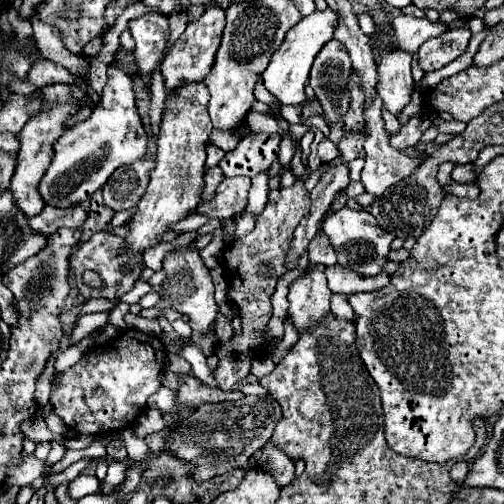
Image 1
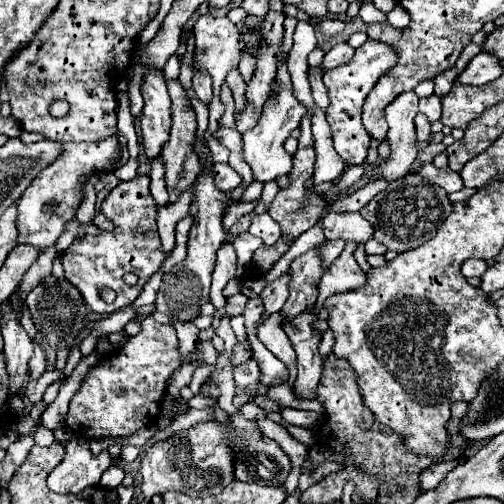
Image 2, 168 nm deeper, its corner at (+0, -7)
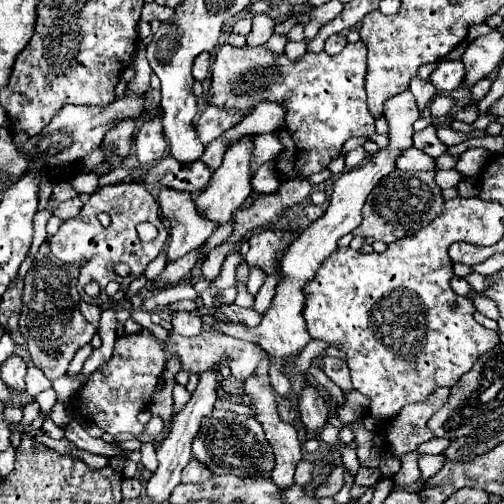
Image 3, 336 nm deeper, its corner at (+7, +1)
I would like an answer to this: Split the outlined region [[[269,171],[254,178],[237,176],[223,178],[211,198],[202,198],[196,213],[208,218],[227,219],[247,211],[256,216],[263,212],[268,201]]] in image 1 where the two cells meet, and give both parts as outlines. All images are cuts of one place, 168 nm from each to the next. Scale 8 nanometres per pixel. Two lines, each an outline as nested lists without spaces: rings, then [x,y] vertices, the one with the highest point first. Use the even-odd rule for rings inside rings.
[[[265,170],[257,174],[254,178],[251,178],[251,181],[252,186],[249,189],[246,211],[256,216],[263,212],[263,208],[268,201],[269,171]]]
[[[237,176],[223,178],[211,198],[202,198],[196,213],[208,218],[227,219],[246,211],[251,178]]]

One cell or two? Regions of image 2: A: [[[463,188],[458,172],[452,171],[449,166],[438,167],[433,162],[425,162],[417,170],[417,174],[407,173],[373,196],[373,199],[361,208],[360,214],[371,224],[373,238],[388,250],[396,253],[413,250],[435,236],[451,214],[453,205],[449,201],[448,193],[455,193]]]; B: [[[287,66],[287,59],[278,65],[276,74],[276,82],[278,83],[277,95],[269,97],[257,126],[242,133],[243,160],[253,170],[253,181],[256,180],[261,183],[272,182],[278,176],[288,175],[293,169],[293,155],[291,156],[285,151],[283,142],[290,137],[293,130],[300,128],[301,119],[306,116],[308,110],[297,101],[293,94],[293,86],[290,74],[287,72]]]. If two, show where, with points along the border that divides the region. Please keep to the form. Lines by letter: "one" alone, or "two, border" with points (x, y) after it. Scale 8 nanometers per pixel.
A: two, border (417, 175), (439, 185), (448, 192)
B: one

